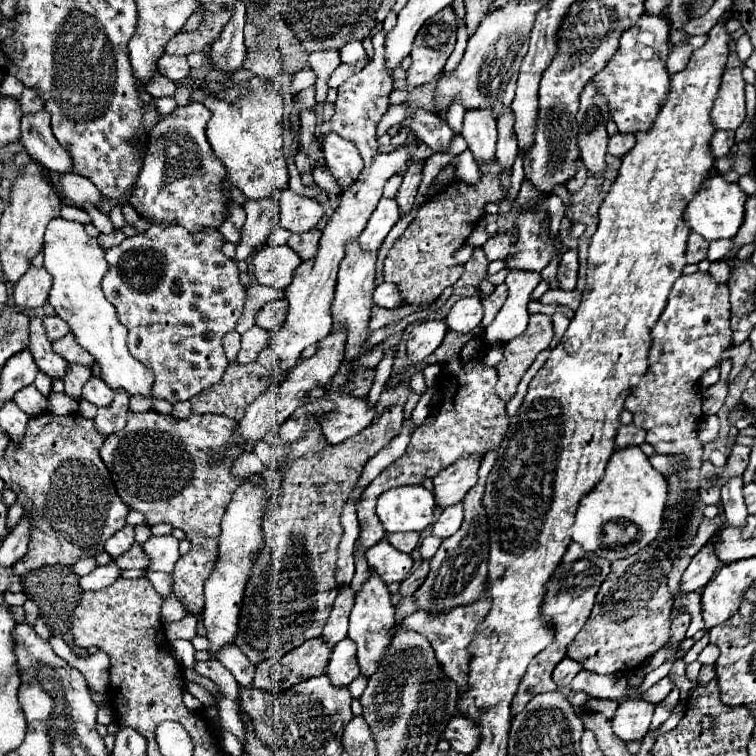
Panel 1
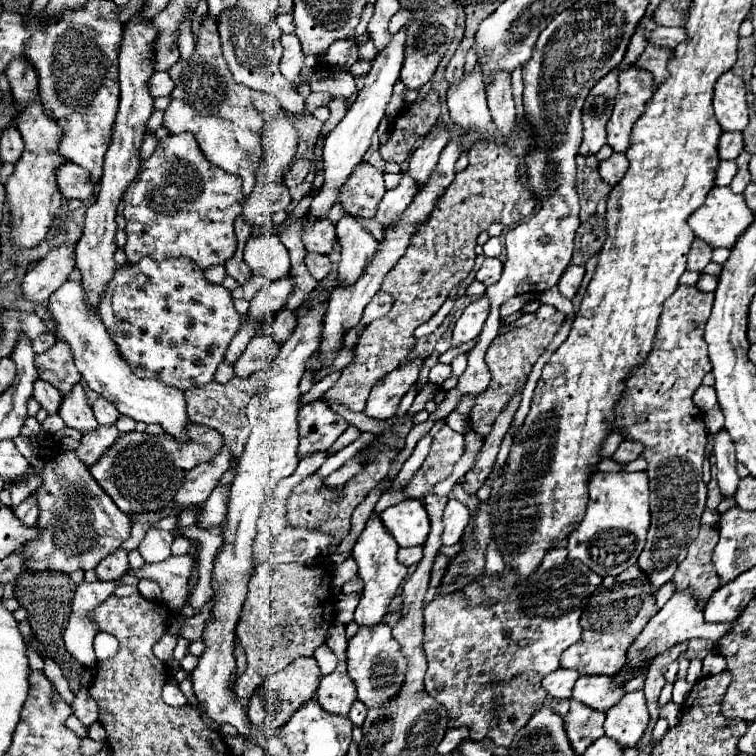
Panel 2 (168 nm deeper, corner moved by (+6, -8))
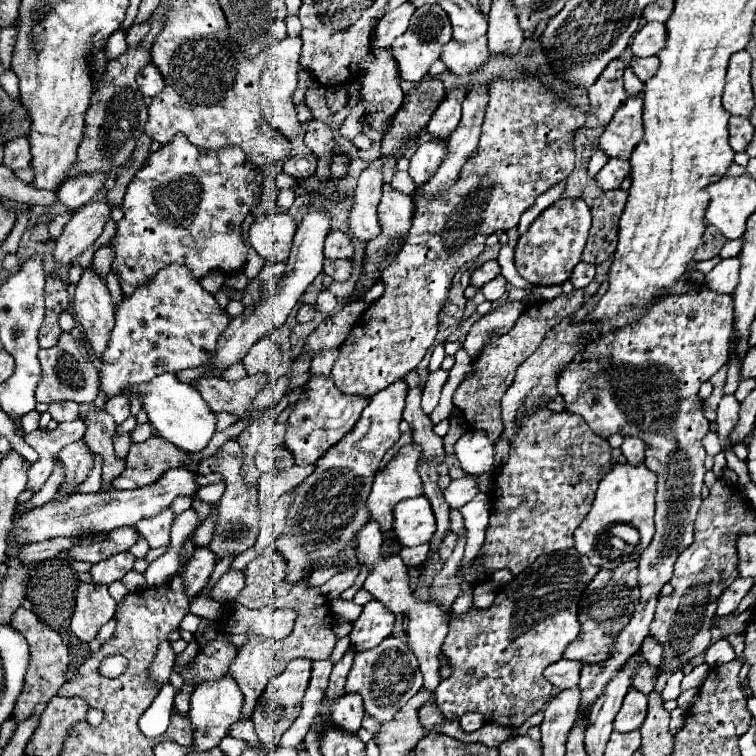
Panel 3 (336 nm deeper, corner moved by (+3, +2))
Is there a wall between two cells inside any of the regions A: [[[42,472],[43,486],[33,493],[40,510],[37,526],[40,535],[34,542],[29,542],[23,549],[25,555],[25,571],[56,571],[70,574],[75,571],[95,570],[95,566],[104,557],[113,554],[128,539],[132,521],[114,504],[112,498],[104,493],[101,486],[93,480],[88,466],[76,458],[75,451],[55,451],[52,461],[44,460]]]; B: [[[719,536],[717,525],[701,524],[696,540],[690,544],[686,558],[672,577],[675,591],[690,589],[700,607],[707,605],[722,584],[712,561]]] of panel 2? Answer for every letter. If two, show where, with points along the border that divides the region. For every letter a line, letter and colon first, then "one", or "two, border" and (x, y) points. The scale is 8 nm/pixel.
A: one
B: one

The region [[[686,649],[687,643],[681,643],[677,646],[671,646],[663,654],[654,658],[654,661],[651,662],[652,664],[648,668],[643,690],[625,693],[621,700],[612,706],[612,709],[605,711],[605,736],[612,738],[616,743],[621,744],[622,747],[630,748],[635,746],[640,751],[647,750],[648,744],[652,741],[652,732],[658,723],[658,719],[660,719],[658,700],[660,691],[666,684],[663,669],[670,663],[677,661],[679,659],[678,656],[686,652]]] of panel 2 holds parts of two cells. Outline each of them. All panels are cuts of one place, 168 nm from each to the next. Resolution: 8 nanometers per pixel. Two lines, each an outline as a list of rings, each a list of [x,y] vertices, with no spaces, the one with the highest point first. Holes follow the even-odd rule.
[[[681,643],[677,646],[671,646],[668,650],[665,650],[663,654],[654,658],[651,662],[646,678],[645,686],[643,686],[643,693],[646,697],[646,704],[649,711],[649,726],[644,731],[644,735],[640,742],[636,745],[636,748],[640,751],[647,750],[648,744],[652,741],[652,732],[660,719],[659,715],[659,695],[664,684],[666,684],[665,676],[663,676],[663,669],[670,663],[677,661],[680,654],[686,652],[687,643]]]
[[[643,690],[625,693],[612,709],[605,711],[605,736],[622,747],[636,747],[649,726],[649,711]]]

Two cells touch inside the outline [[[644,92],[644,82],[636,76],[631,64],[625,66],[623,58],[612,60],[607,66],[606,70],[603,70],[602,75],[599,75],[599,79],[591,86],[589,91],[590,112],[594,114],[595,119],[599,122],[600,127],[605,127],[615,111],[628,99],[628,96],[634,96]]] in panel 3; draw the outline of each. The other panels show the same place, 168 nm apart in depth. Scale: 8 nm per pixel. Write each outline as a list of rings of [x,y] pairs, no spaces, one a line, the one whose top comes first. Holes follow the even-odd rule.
[[[623,58],[612,60],[589,91],[590,112],[600,127],[605,127],[615,111],[628,99],[624,88]]]
[[[627,64],[624,69],[624,88],[628,96],[634,96],[639,92],[644,92],[644,82],[636,76],[631,64]]]

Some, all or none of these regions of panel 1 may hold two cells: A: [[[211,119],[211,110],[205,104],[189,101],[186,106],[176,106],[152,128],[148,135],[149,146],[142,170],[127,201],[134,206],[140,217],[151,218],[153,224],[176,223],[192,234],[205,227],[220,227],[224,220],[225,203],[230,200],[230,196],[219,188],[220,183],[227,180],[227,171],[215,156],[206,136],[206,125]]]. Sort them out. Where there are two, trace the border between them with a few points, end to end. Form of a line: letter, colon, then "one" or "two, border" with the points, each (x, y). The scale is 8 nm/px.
A: one

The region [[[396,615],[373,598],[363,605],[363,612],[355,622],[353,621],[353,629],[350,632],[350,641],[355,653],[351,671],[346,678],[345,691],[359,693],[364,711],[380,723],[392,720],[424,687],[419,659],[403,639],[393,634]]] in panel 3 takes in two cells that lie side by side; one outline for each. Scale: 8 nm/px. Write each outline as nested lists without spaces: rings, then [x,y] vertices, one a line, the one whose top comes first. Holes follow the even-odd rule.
[[[377,599],[363,605],[361,616],[353,621],[350,641],[355,652],[370,650],[387,636],[392,635],[396,623],[396,613],[385,607]]]
[[[394,634],[370,650],[355,652],[345,683],[345,691],[359,693],[364,711],[380,723],[392,720],[423,687],[424,678],[419,668],[419,659],[404,640]]]

